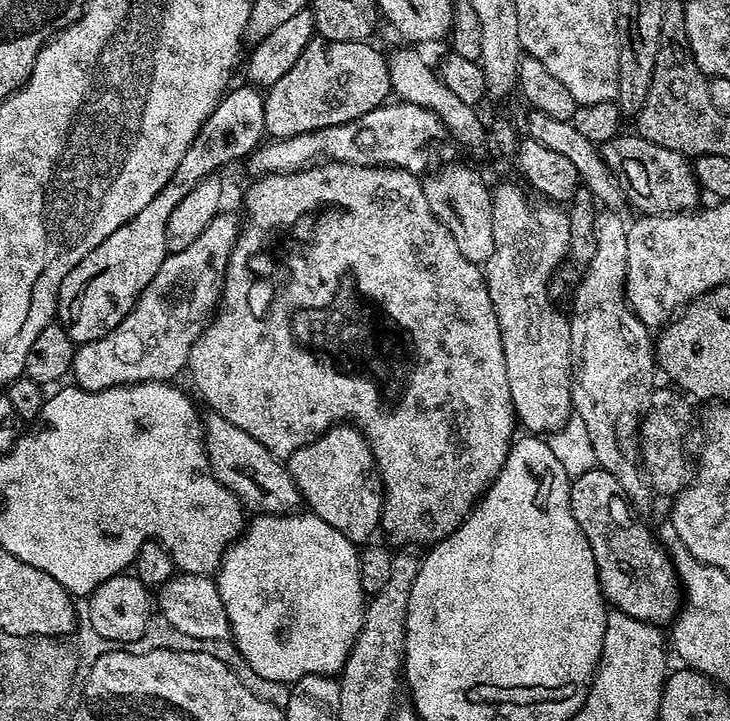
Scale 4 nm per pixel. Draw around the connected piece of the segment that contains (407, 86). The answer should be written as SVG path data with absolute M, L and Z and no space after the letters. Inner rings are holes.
M402 46L397 52L388 52L388 69L390 70L390 82L392 92L395 93L403 103L422 106L434 114L438 114L440 121L444 123L447 135L453 136L464 148L480 148L486 144L486 124L480 121L477 109L473 105L462 102L451 90L441 84L435 67L432 68L415 52L412 46Z

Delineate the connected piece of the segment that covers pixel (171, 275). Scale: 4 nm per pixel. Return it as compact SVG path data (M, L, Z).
M222 210L186 250L169 252L130 314L102 338L77 347L70 373L71 379L76 379L75 387L97 392L155 380L175 381L175 376L187 369L190 350L220 303L224 271L240 229L235 214Z

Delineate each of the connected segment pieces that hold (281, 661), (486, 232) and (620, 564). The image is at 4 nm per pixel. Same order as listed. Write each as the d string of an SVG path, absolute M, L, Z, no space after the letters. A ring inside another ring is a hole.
M297 510L282 516L266 516L256 514L247 521L246 527L240 533L234 543L229 544L228 551L220 560L220 566L215 573L214 581L218 594L221 595L222 603L226 610L226 617L229 619L231 628L230 639L236 645L237 650L246 658L246 662L254 670L254 674L262 674L262 678L270 678L270 682L282 682L286 685L293 685L297 680L307 676L331 676L335 677L341 673L347 656L362 630L366 597L362 590L362 582L358 578L358 562L360 554L357 545L350 543L330 522L322 522L314 513L307 510Z
M448 164L445 168L438 168L423 177L426 202L430 202L430 210L434 210L446 230L450 230L454 242L458 242L458 250L462 250L465 258L483 266L488 263L494 250L492 194L489 185L484 185L483 178L464 164Z
M591 466L580 477L571 481L570 510L574 514L574 522L586 534L590 542L590 550L596 563L596 577L600 583L600 591L605 601L615 611L630 614L630 618L638 618L647 624L668 626L675 621L682 608L682 581L676 574L672 557L665 545L639 520L637 509L628 503L622 486L618 486L618 478L599 466Z

